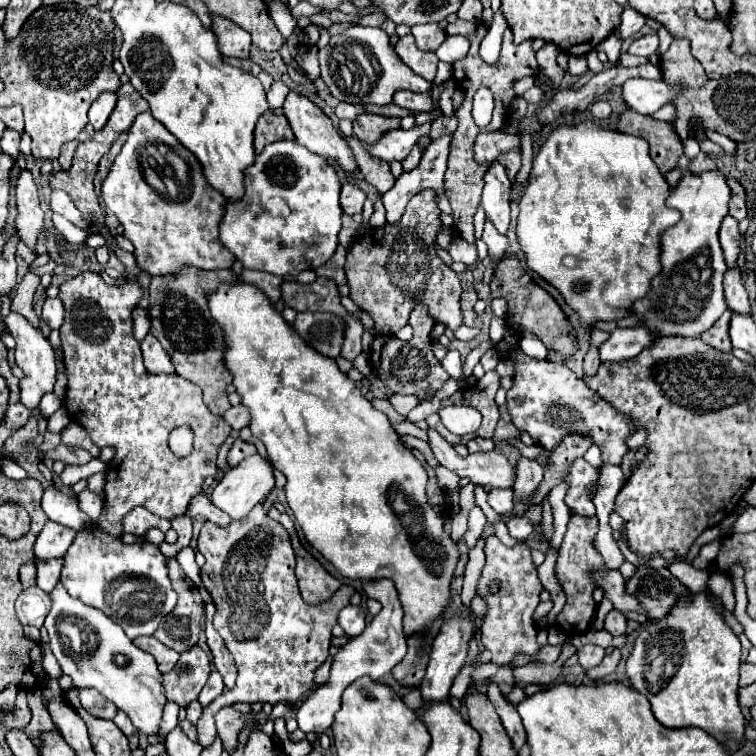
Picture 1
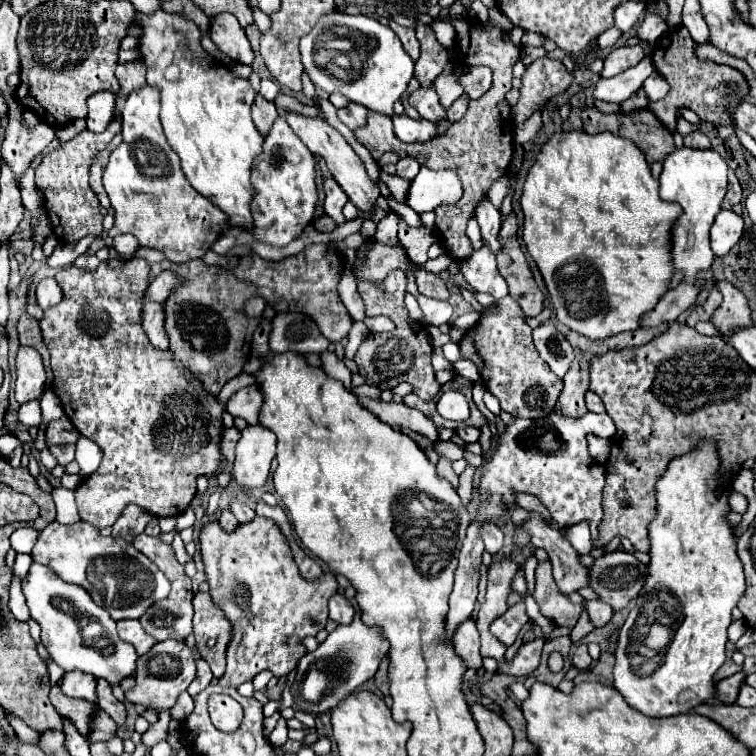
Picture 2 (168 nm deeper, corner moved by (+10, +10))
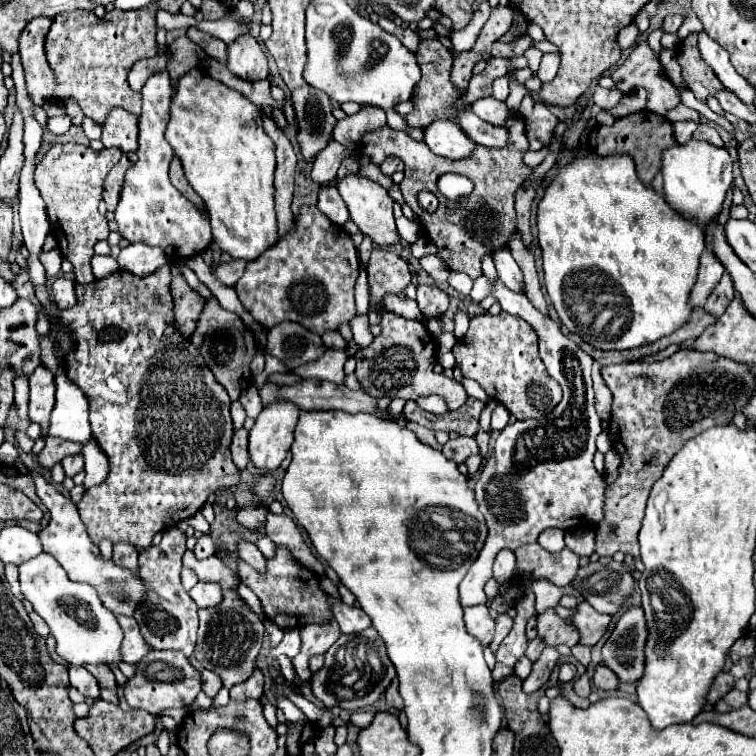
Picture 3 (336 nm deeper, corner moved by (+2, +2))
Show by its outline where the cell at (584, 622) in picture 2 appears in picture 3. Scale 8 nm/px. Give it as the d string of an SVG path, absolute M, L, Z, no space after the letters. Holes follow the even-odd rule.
M575 645L575 647L571 649L571 653L573 653L573 657L575 657L579 663L589 665L589 661L591 661L591 647L589 647L589 645Z

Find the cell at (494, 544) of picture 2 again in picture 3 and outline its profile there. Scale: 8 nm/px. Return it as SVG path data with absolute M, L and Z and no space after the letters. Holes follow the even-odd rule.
M503 549L497 553L495 565L493 565L493 577L499 583L505 583L513 577L513 569L515 569L515 553L509 549Z

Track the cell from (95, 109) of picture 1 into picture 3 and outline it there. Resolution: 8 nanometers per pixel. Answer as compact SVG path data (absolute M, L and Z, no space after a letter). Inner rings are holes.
M117 107L105 117L101 141L105 147L119 147L121 151L137 149L137 117L133 113Z

